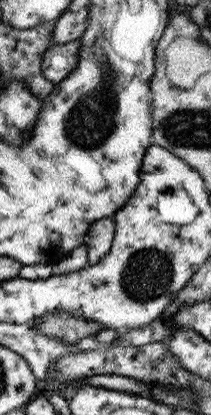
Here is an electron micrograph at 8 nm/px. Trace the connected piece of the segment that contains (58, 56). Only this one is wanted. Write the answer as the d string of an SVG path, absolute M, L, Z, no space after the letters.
M79 40L52 44L40 59L41 73L51 83L60 82L77 63Z

